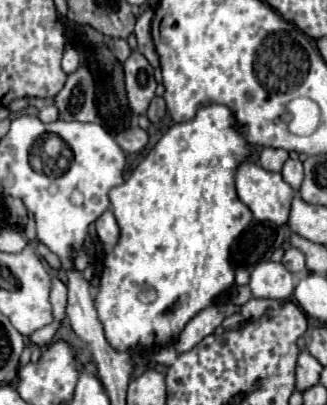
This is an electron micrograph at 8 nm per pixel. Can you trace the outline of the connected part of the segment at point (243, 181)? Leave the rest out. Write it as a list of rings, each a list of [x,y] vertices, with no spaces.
[[[245,162],[237,170],[237,194],[247,204],[255,220],[287,226],[295,192],[281,174],[267,172],[261,166]]]

